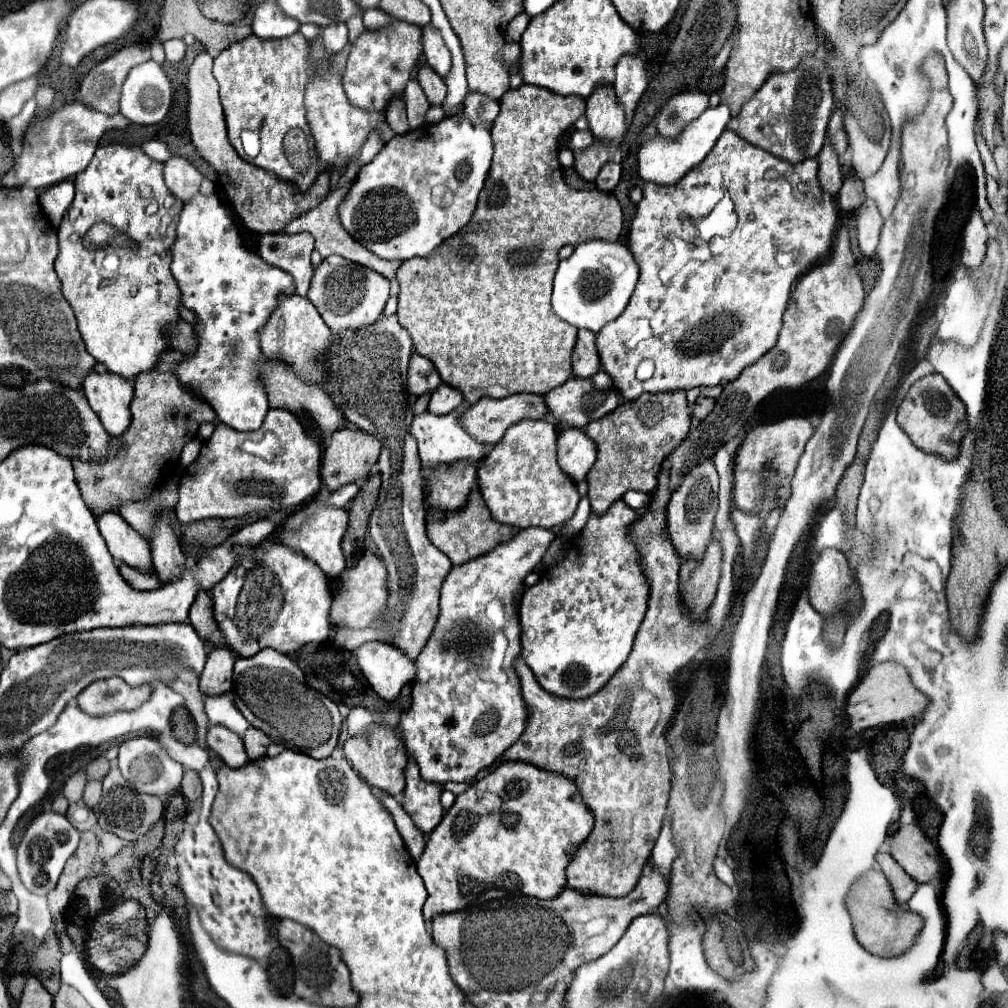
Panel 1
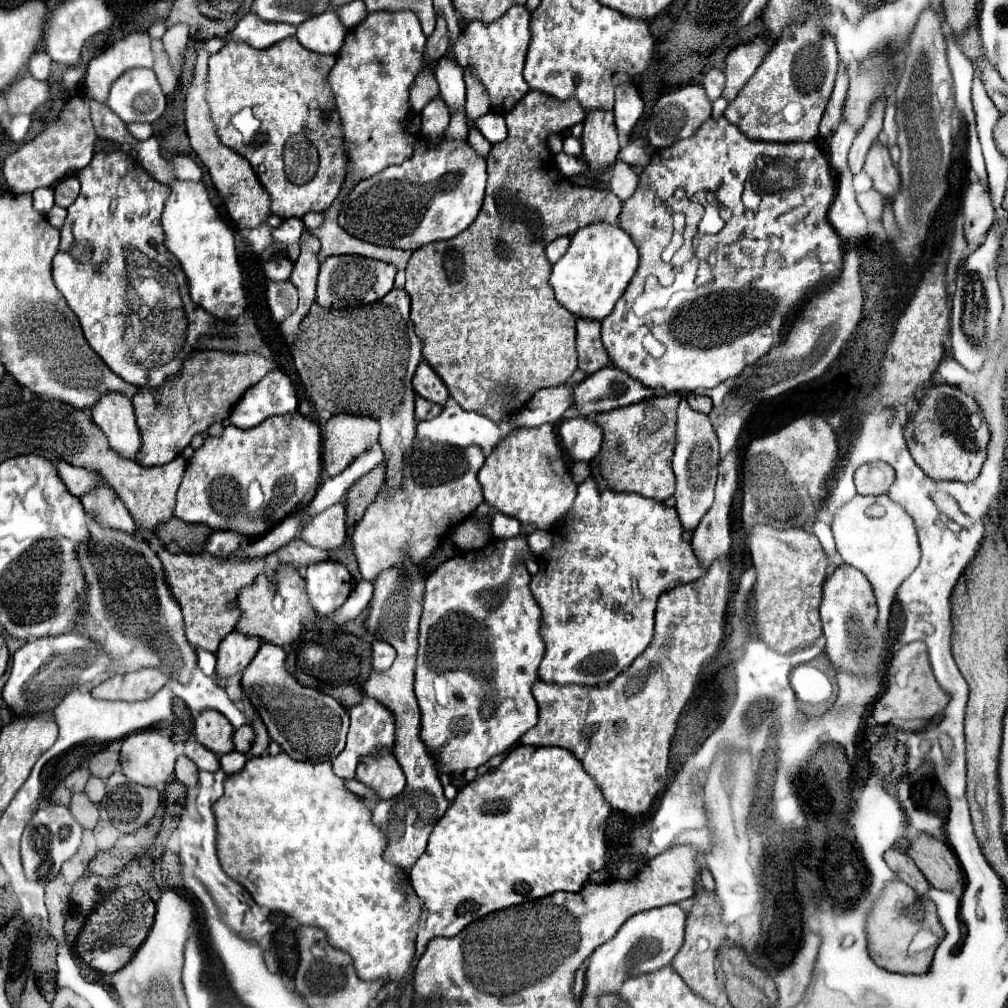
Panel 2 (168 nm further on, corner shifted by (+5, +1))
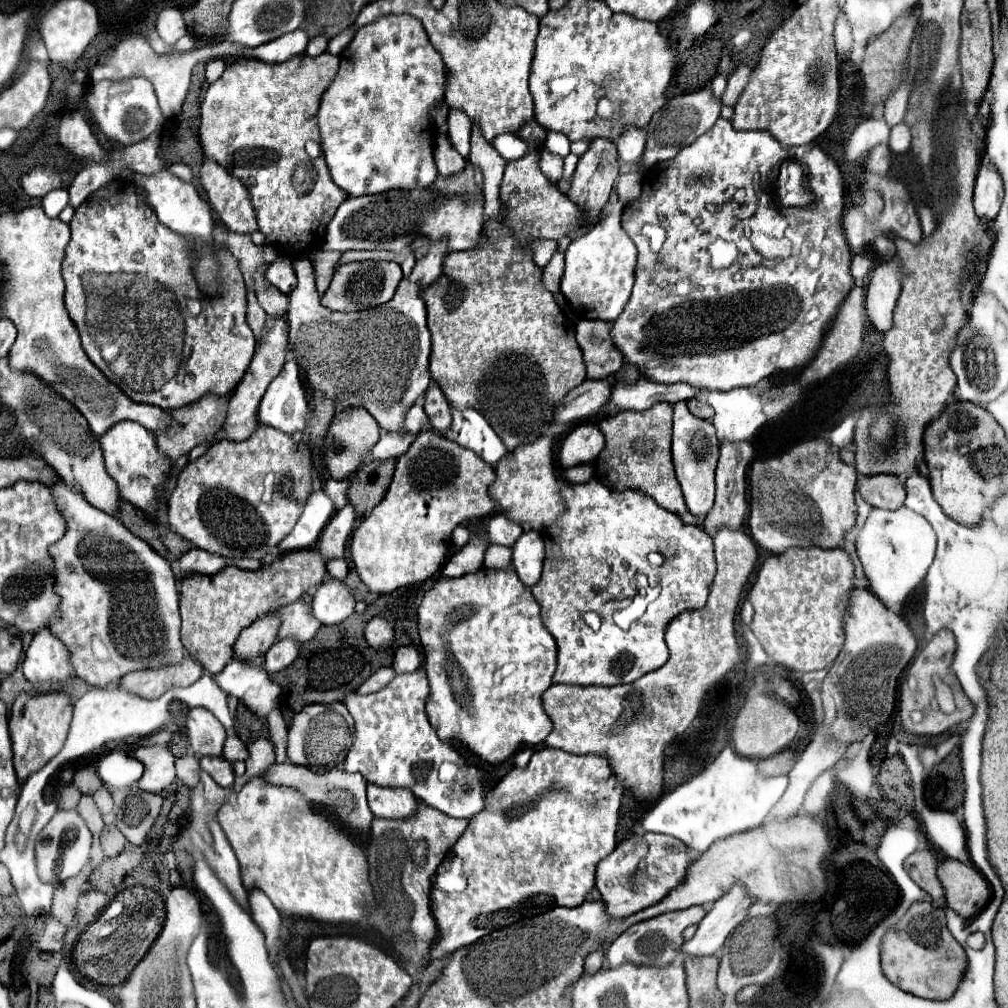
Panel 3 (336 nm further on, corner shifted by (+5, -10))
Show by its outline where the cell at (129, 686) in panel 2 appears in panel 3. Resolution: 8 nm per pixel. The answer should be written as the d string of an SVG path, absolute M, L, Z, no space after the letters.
M187 653L175 665L165 665L159 669L131 671L121 679L121 683L131 693L143 695L145 699L153 699L153 697L161 697L171 687L187 687L195 683L203 675L203 671L205 669L199 663L199 659Z

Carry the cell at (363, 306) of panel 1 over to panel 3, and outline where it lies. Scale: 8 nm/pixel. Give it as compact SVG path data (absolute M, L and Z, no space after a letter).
M361 261L361 263L341 265L335 271L329 289L321 297L321 305L329 307L331 311L359 311L383 305L393 297L401 277L403 277L401 267L399 263L393 261Z

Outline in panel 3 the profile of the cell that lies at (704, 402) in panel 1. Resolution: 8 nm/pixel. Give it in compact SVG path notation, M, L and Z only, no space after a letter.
M689 399L687 401L689 405L689 411L695 415L695 417L701 417L701 419L711 419L713 415L713 407L705 401L697 401L697 399Z

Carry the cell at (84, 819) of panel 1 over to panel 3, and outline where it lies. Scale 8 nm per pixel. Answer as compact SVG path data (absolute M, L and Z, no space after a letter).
M83 795L79 805L77 805L77 811L83 815L87 827L91 827L91 833L97 837L101 833L101 829L103 829L103 819L101 819L101 813L99 813L93 797L91 795Z

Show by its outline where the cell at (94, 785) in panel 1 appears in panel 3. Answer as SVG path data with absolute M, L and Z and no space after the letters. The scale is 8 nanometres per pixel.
M101 787L101 789L93 795L93 799L95 799L95 803L97 803L97 807L99 807L101 813L109 813L109 811L113 809L113 797L111 797L111 793L109 793L105 787Z

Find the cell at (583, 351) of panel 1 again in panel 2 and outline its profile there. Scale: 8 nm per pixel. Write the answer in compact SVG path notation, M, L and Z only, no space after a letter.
M577 320L579 370L583 370L585 374L595 374L609 364L607 352L601 344L599 328L601 324L595 324L595 320Z

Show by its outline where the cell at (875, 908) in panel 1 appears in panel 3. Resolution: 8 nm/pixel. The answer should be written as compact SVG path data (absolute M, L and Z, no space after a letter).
M929 901L923 903L913 903L909 907L909 911L905 913L905 917L899 923L899 931L889 931L883 939L881 945L881 965L883 965L883 973L885 977L897 985L899 989L923 997L923 999L951 999L953 993L959 987L959 969L967 963L967 955L965 949L953 939L953 935L947 929L947 921L945 921L945 911L941 907L933 907Z

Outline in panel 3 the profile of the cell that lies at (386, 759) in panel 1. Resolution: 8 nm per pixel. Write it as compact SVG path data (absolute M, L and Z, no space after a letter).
M369 785L367 799L373 815L381 819L407 819L413 817L419 807L419 801L411 791L395 791L389 787Z

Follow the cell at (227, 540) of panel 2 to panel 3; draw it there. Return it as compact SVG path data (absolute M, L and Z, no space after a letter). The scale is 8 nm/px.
M189 549L181 559L177 561L177 579L183 581L189 575L213 575L225 567L227 559L221 555L211 555L203 549Z

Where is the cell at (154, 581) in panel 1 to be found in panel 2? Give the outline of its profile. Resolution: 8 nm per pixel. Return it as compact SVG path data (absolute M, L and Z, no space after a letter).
M295 538L291 544L283 546L281 550L273 552L267 558L259 560L215 560L213 556L191 556L191 554L171 554L167 550L159 550L157 558L161 560L163 576L169 584L169 592L175 596L175 600L181 606L183 618L185 618L185 636L193 648L203 648L207 652L215 652L219 642L233 632L235 622L239 620L239 610L235 608L235 596L237 590L243 586L249 586L255 576L267 574L273 578L275 568L281 562L287 562L293 568L307 566L311 562L327 560L327 552L317 552L317 548L311 548L303 544L303 540Z

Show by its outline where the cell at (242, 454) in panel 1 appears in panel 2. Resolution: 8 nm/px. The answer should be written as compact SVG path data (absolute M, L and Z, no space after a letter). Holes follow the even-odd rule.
M283 414L283 416L271 416L251 430L239 430L229 424L229 426L225 426L221 436L217 436L217 438L207 436L203 446L197 448L195 454L191 456L191 460L187 462L185 476L177 490L175 516L185 522L205 524L213 530L235 530L247 538L263 536L275 524L279 524L279 520L283 520L287 514L297 510L297 506L301 504L305 494L317 486L319 476L321 476L321 436L319 436L319 426L315 422L303 418L301 414ZM253 480L261 482L265 502L263 502L259 514L255 518L247 520L239 512L247 500L247 488Z

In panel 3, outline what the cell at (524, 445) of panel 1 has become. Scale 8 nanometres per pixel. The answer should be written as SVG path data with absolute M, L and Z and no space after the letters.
M551 437L537 439L535 443L527 447L519 447L507 455L507 459L501 459L495 467L497 479L489 487L491 497L499 505L499 511L507 515L513 521L527 521L533 525L535 531L543 531L551 519L557 519L559 511L563 511L563 499L559 495L559 481L555 477L553 469L553 457L551 457Z

